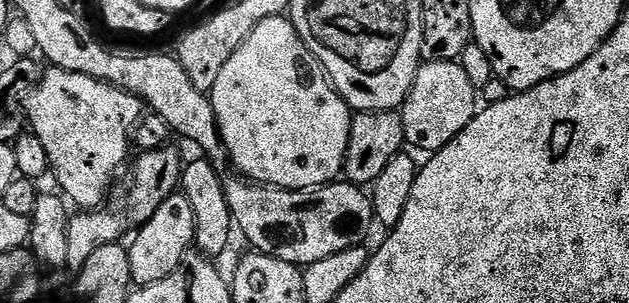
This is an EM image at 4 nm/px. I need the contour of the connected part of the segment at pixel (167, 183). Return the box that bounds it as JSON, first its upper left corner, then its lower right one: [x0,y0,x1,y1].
[67,146,184,274]

